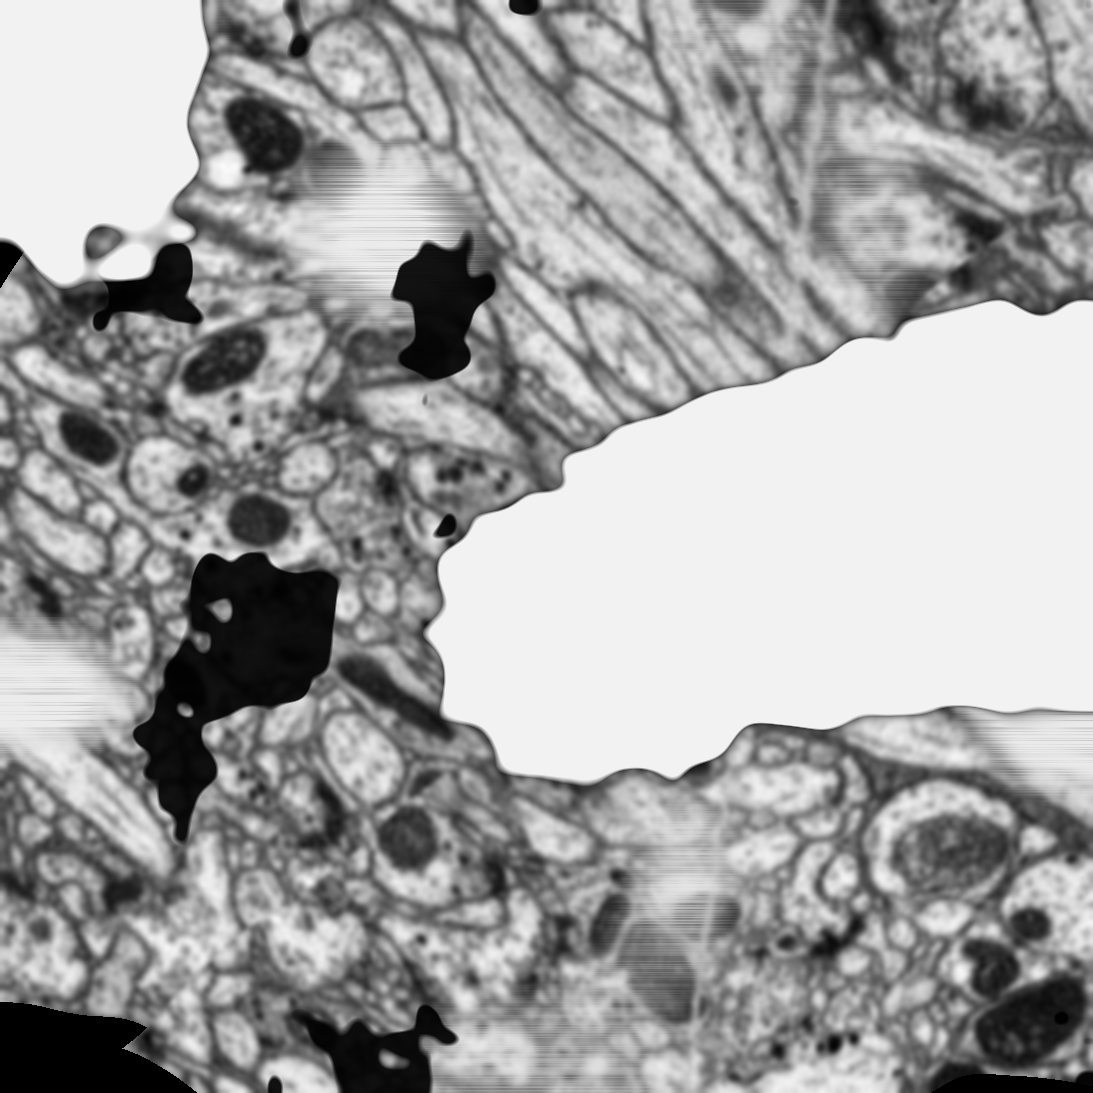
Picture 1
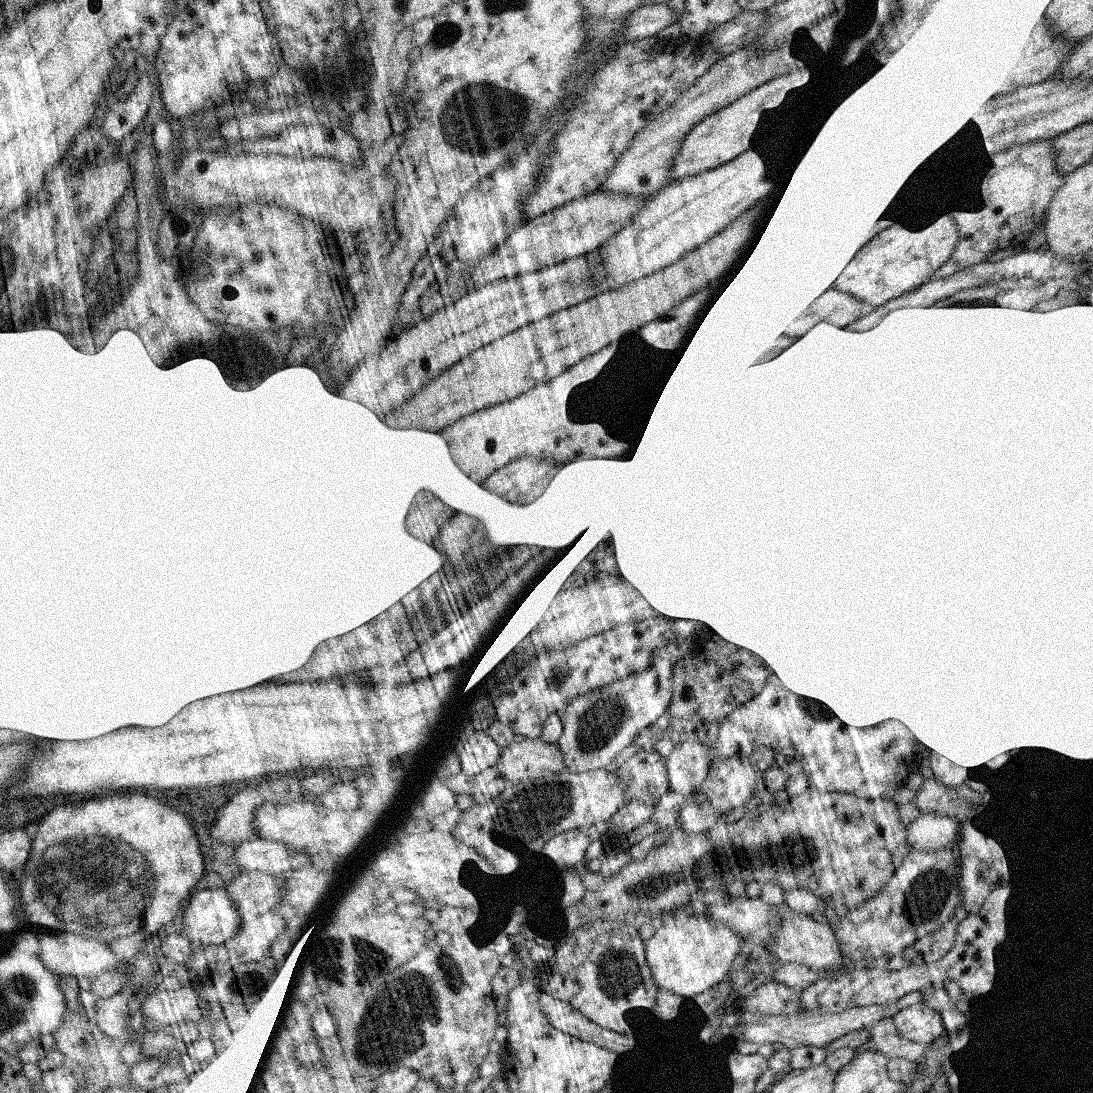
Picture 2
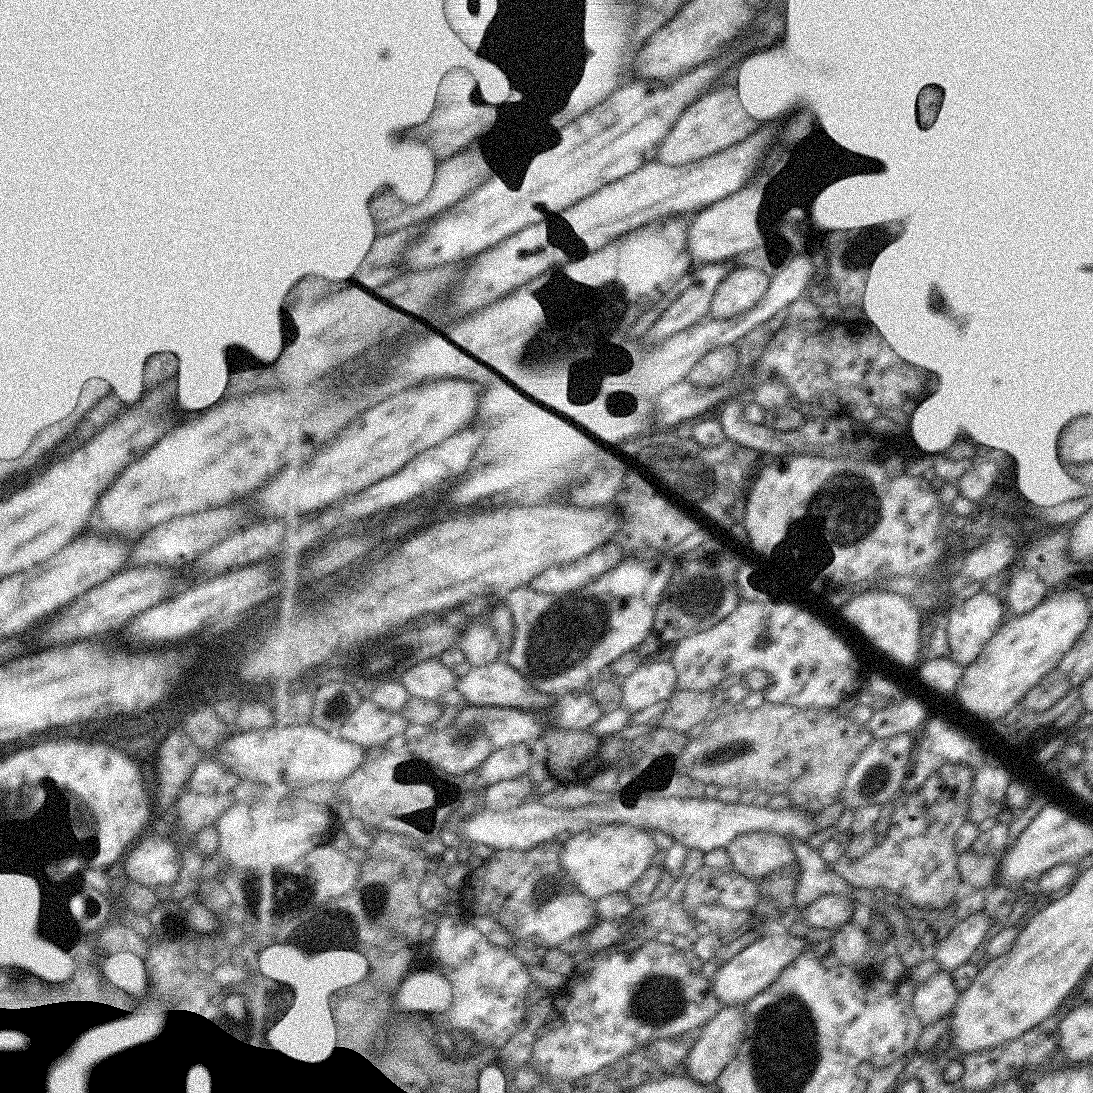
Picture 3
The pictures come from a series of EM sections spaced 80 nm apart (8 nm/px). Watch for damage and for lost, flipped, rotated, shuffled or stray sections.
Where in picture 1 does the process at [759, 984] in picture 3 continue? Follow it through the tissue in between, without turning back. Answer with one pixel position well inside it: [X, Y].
[262, 906]

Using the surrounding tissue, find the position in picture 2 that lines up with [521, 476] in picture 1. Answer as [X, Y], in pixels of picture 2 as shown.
[573, 632]

